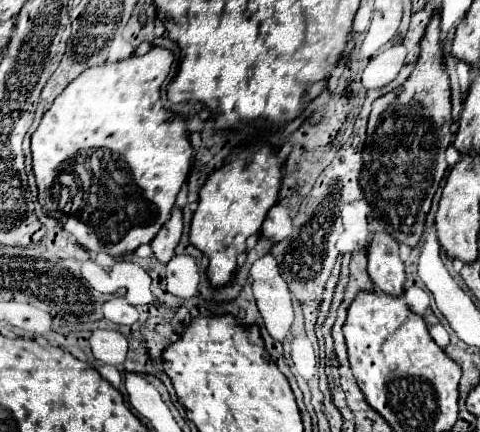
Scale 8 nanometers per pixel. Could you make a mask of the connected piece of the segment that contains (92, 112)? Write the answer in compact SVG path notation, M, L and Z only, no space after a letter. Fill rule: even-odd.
M151 47L145 55L131 55L115 63L99 63L87 67L75 77L53 105L41 117L37 131L31 135L33 173L39 189L39 203L49 217L55 217L75 241L91 251L105 251L107 255L123 255L135 251L143 243L151 243L169 211L175 197L187 179L193 149L187 135L187 121L179 113L171 113L161 105L161 83L165 81L173 53L165 47ZM73 175L75 195L61 193L59 177Z

